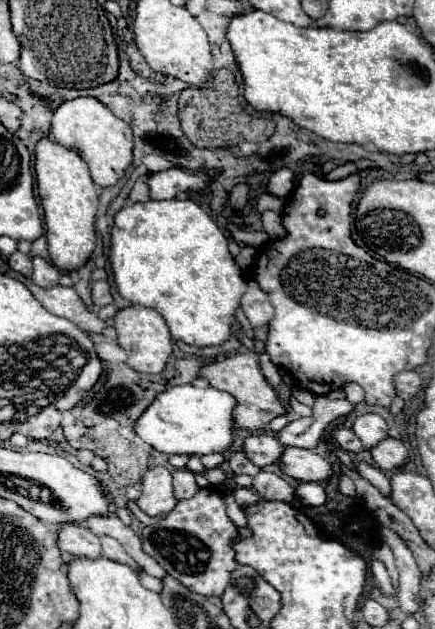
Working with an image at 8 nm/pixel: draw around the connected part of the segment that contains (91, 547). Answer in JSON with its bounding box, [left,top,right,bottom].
[59,523,101,559]

